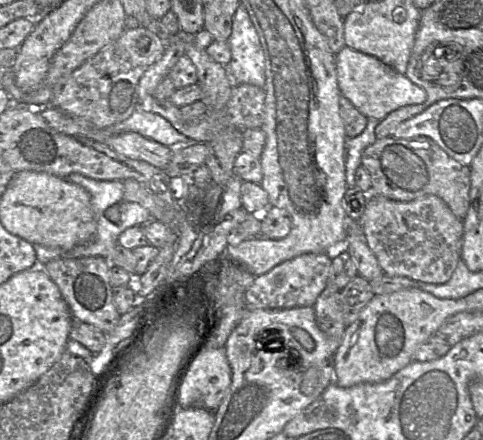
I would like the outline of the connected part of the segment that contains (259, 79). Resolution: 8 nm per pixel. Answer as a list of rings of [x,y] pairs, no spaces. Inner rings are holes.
[[[240,3],[232,19],[231,34],[227,40],[231,60],[226,65],[235,84],[251,84],[264,88],[265,62],[256,29]]]

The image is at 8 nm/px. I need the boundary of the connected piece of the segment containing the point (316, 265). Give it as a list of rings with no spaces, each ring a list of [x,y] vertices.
[[[327,252],[306,253],[282,262],[265,274],[255,276],[245,292],[248,310],[313,306],[327,286],[331,264],[332,258]]]

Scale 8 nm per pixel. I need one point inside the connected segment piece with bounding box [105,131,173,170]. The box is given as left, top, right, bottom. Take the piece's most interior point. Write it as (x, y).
(131, 144)

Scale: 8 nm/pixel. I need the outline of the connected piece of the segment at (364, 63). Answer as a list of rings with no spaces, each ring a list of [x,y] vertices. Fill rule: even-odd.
[[[343,47],[336,54],[336,74],[340,92],[367,118],[379,121],[390,112],[409,104],[422,103],[425,91],[413,84],[405,75],[394,71],[377,58]]]

